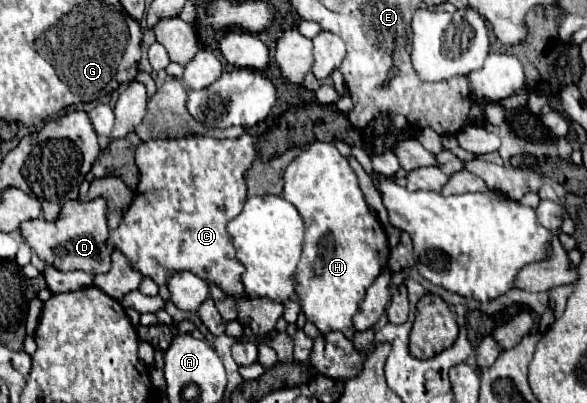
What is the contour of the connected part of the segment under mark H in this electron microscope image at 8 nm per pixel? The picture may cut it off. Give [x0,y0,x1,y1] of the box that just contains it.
[283,141,389,339]

